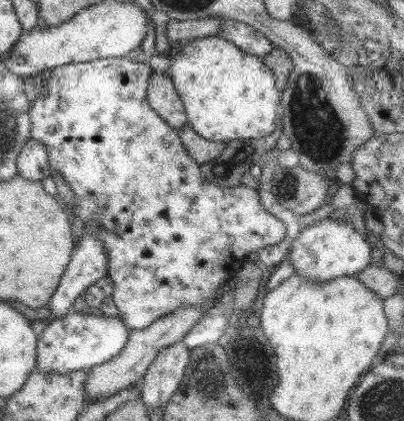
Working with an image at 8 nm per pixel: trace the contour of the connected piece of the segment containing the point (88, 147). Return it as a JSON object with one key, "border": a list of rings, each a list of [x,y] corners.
{"border":[[[108,57],[94,59],[90,62],[60,65],[51,70],[51,79],[46,93],[38,94],[38,98],[31,102],[29,111],[31,139],[38,140],[46,146],[49,165],[57,170],[68,182],[75,197],[86,197],[94,193],[98,201],[105,204],[99,218],[85,225],[90,233],[96,233],[104,241],[104,249],[108,255],[108,276],[113,282],[112,297],[118,309],[118,316],[131,329],[142,330],[160,317],[178,311],[184,305],[206,305],[222,283],[235,278],[237,268],[242,265],[251,252],[275,245],[282,241],[285,235],[285,226],[278,218],[265,212],[260,205],[260,196],[257,190],[240,184],[234,187],[222,187],[208,182],[201,174],[201,165],[194,161],[186,151],[176,127],[168,125],[151,107],[147,100],[149,81],[154,73],[147,60],[143,62],[130,60],[128,57]]]}

